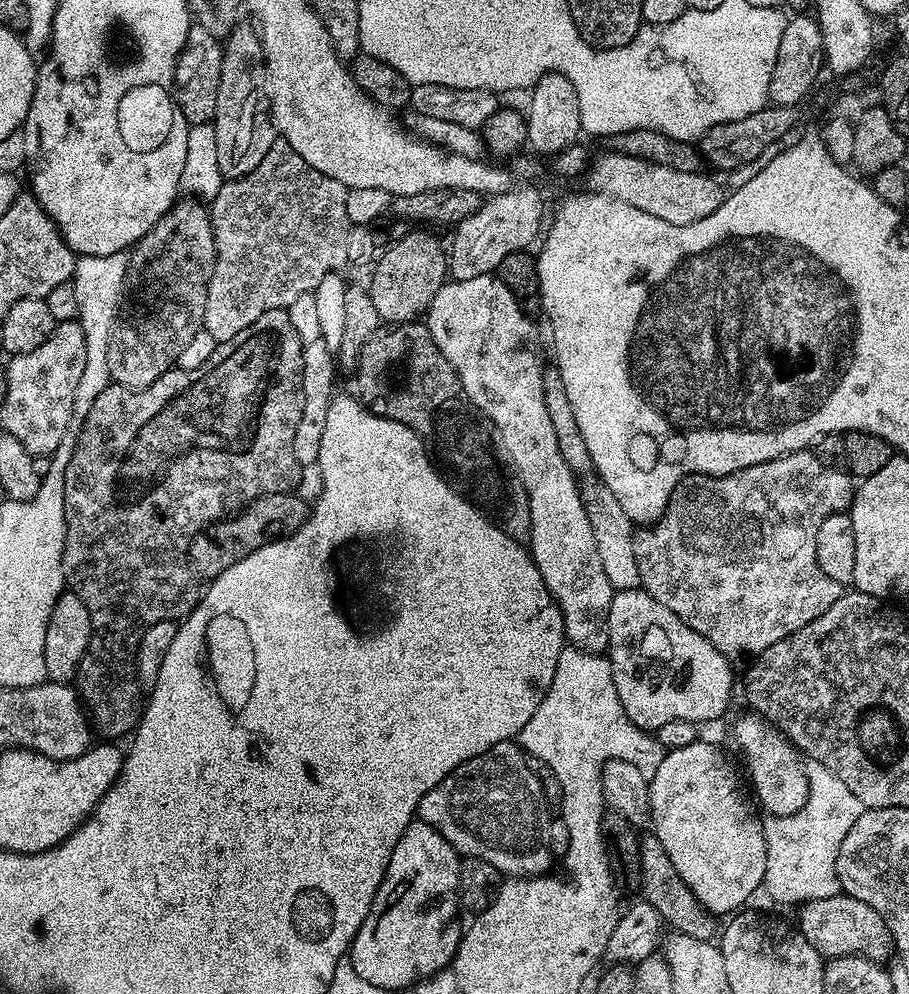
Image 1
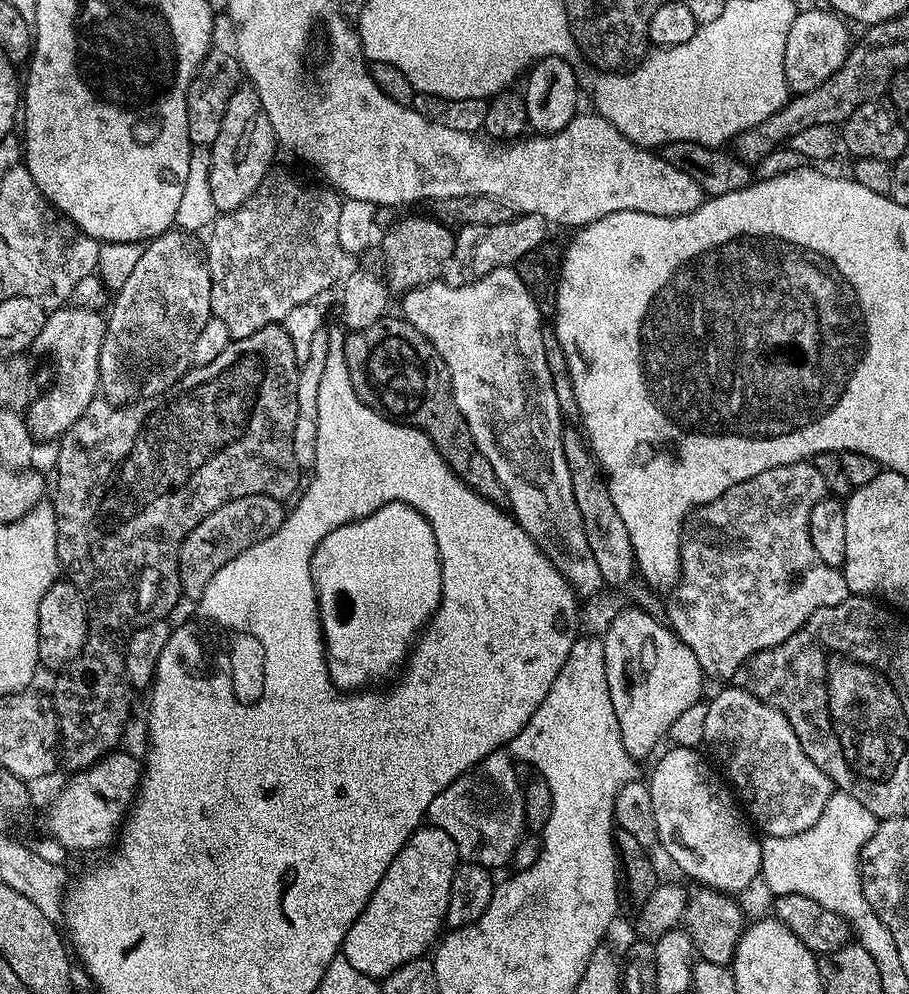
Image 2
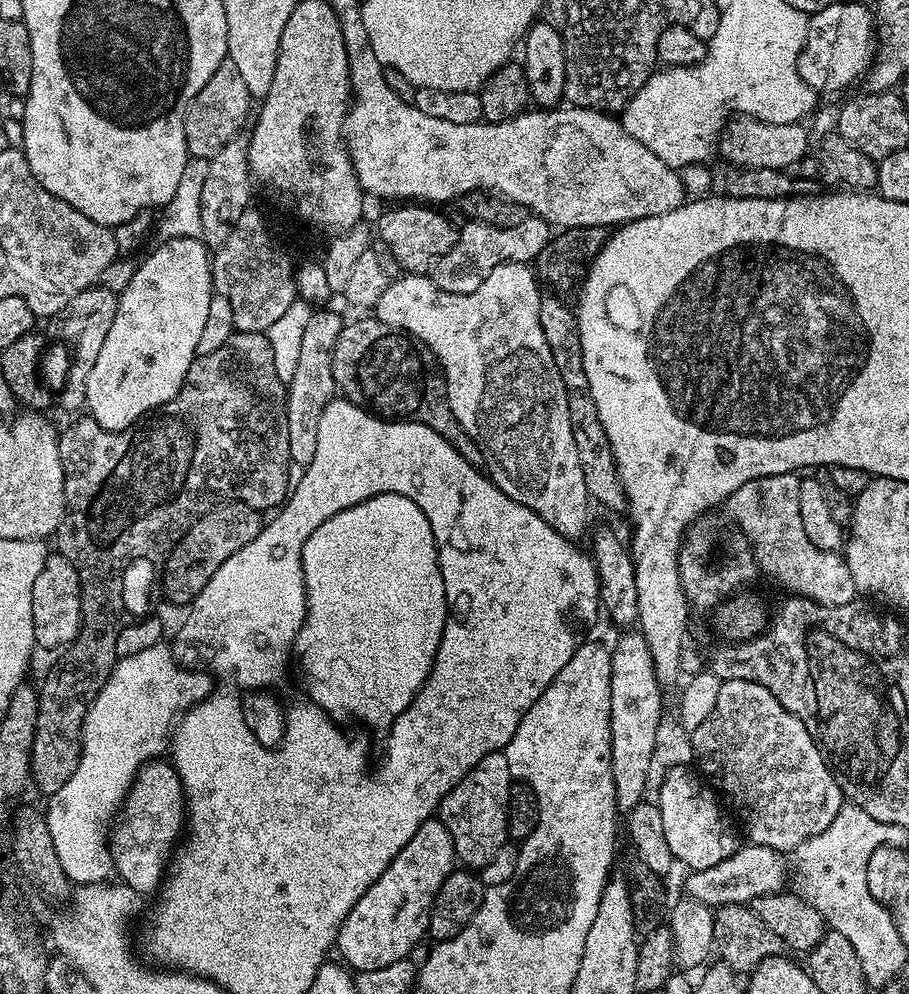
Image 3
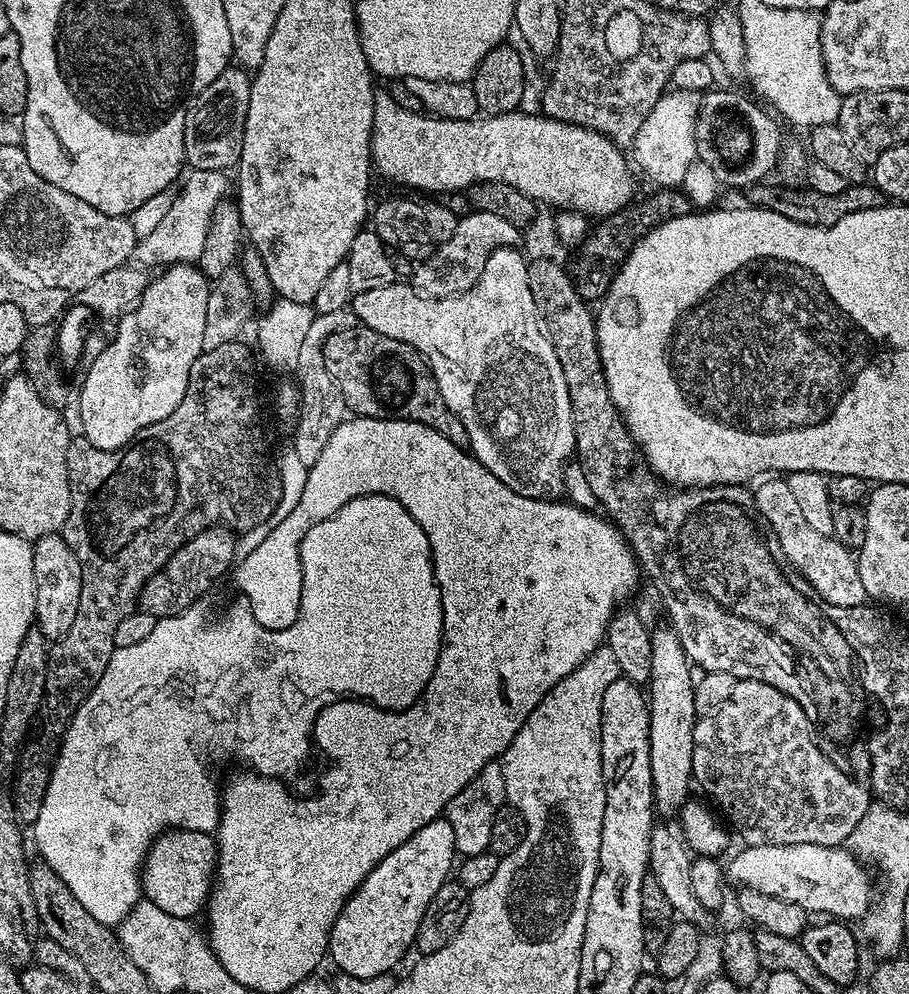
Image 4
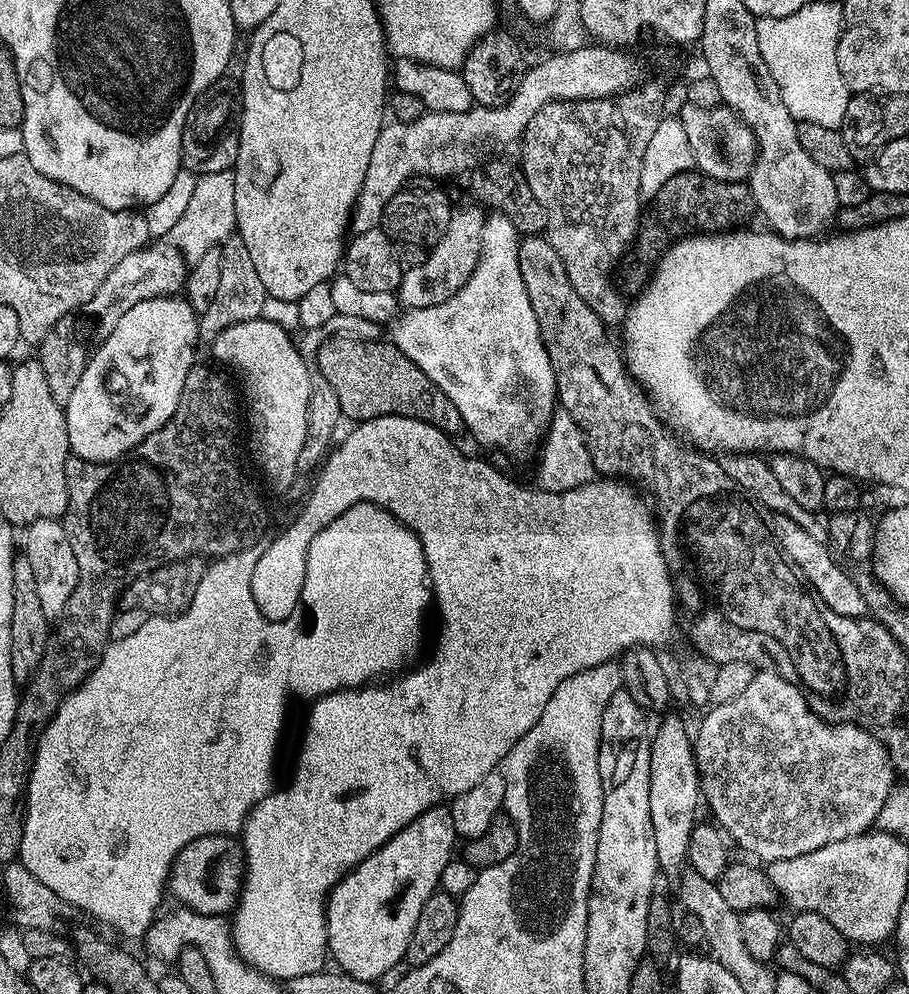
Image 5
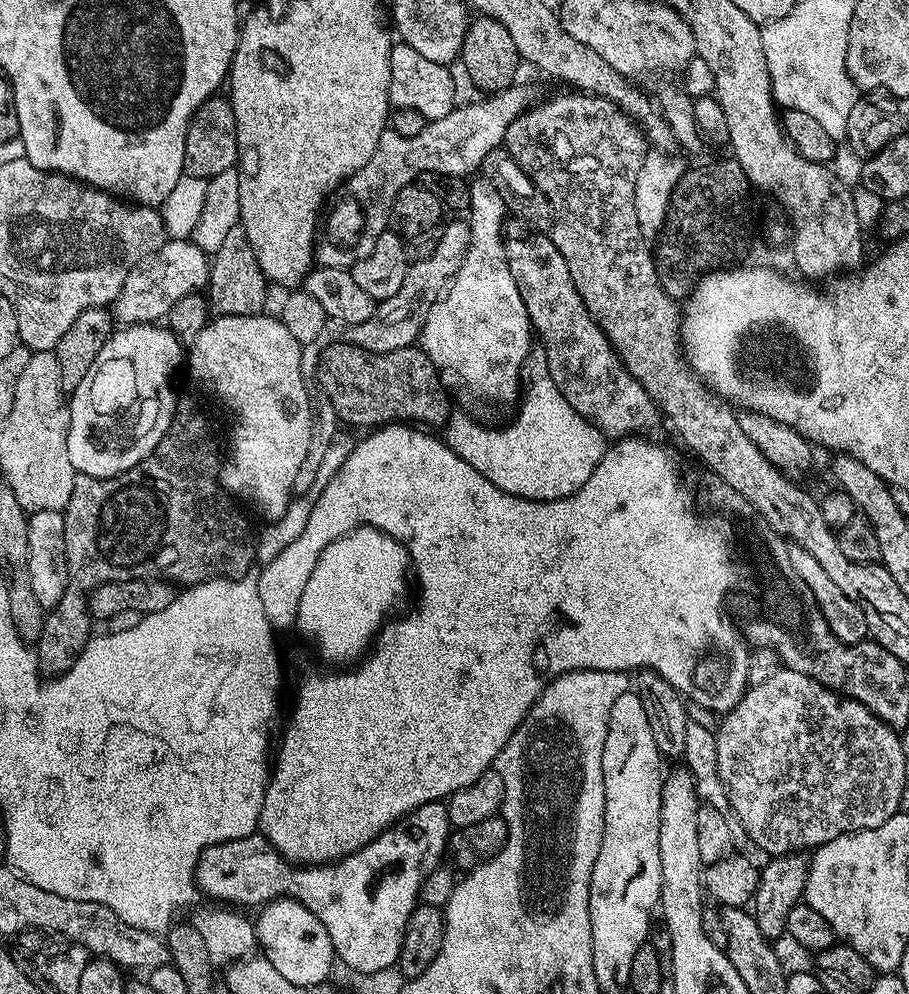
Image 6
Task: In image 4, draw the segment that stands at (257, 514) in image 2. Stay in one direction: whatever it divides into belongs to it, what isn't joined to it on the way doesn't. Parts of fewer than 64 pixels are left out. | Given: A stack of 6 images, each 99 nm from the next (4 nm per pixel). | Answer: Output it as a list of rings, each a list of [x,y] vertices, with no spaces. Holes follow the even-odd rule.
[[[213,526],[190,538],[144,584],[140,591],[139,607],[156,617],[177,616],[208,592],[212,580],[216,580],[228,568],[228,560],[235,561],[237,537],[227,526]]]

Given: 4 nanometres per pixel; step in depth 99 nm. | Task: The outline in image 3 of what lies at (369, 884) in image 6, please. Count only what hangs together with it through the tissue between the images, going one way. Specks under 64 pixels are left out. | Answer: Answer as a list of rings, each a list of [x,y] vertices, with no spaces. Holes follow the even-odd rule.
[[[153,758],[142,765],[136,772],[128,797],[120,805],[119,815],[110,832],[115,875],[120,875],[124,879],[121,881],[137,894],[155,893],[186,828],[186,805],[175,767],[164,758]],[[429,818],[402,846],[402,850],[386,866],[386,870],[358,898],[354,910],[346,914],[340,933],[336,935],[335,947],[344,955],[343,963],[356,972],[378,970],[394,962],[408,958],[411,948],[425,939],[428,931],[428,916],[432,912],[432,903],[446,878],[457,863],[454,842],[450,830],[438,818]]]

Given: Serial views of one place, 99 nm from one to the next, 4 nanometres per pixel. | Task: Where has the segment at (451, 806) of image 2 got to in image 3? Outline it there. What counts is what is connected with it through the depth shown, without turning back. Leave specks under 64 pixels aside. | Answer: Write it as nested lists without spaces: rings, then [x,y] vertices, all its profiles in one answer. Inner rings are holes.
[[[498,751],[482,758],[482,762],[471,768],[442,798],[438,819],[446,826],[446,830],[450,830],[456,859],[461,865],[472,870],[484,868],[486,862],[490,862],[490,858],[494,858],[494,854],[498,854],[498,850],[502,850],[502,846],[509,843],[508,803],[512,800],[512,787],[514,781],[510,766],[503,751]]]

